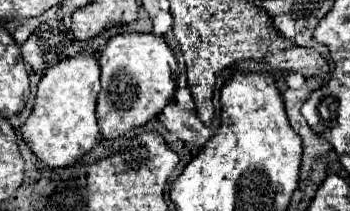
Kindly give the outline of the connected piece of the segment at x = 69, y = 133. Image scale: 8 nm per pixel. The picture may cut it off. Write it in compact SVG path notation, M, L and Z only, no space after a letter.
M78 55L50 67L40 83L30 117L22 125L28 147L48 167L68 167L100 143L96 125L96 95L100 91L100 67L94 55Z

